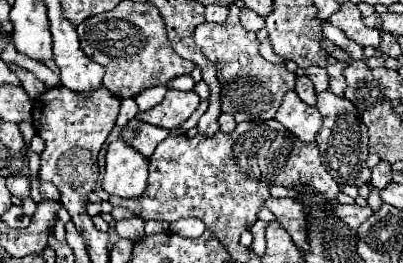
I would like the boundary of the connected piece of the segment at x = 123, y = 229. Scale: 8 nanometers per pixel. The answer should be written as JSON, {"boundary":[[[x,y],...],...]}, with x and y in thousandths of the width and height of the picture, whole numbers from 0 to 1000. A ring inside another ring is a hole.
{"boundary":[[[325,825],[325,833],[300,833],[290,840],[290,894],[305,901],[305,909],[325,909],[325,916],[345,916],[355,909],[360,878],[355,878],[355,856],[360,840],[345,833],[345,825]]]}

